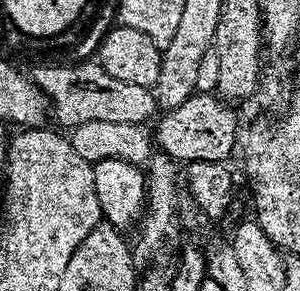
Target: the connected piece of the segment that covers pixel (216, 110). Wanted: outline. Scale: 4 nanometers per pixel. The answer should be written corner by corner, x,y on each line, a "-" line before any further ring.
194,93
187,101
183,101
183,105
168,110
165,116
162,114
156,120
156,146
170,159
185,165
199,161
219,163
228,160
237,143
237,115
233,111
236,110
216,94

